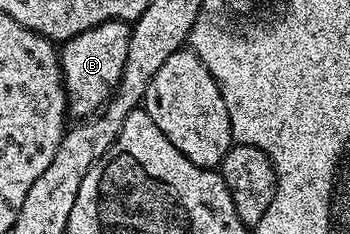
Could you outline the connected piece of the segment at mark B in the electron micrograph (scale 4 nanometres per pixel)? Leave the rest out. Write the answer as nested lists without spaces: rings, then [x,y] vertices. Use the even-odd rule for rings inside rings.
[[[105,21],[91,27],[60,46],[61,79],[65,87],[67,109],[77,119],[90,118],[102,112],[106,101],[114,94],[114,89],[123,75],[127,61],[130,22]]]

